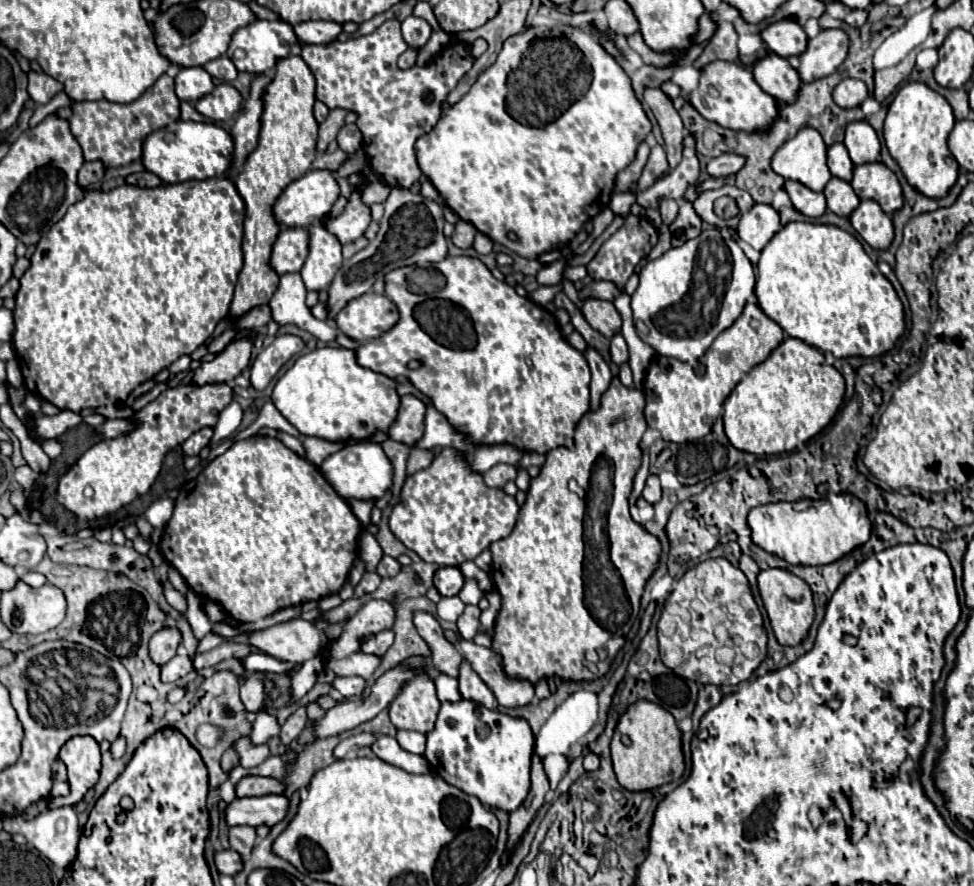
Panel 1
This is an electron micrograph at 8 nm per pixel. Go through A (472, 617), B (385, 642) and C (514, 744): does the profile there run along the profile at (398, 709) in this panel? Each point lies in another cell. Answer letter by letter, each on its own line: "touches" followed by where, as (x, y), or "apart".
A: apart
B: apart
C: touches (436, 719)

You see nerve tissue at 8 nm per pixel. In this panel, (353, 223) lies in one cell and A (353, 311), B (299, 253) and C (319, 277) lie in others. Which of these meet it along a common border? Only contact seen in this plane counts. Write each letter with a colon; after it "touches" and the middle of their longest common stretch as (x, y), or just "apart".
A: apart
B: apart
C: touches (332, 234)

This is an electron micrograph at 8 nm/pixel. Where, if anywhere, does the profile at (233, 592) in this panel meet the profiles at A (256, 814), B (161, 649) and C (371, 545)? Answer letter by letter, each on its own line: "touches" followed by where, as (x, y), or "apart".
A: apart
B: apart
C: touches (357, 541)

